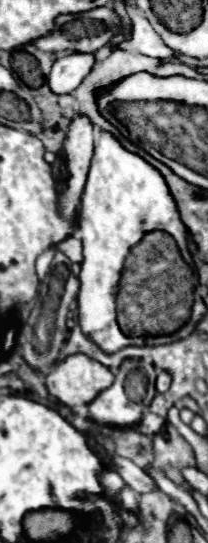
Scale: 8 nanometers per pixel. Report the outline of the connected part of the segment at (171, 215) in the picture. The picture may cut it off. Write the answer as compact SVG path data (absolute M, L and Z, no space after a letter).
M95 128L95 154L91 160L91 172L87 174L81 195L79 226L83 242L83 262L79 272L81 290L79 302L79 326L83 334L95 342L103 352L113 354L125 346L153 344L145 338L127 338L117 324L116 296L125 256L129 250L153 230L167 232L175 238L185 260L191 262L187 250L187 230L179 218L175 200L163 180L163 176L137 154L127 152L109 132Z

